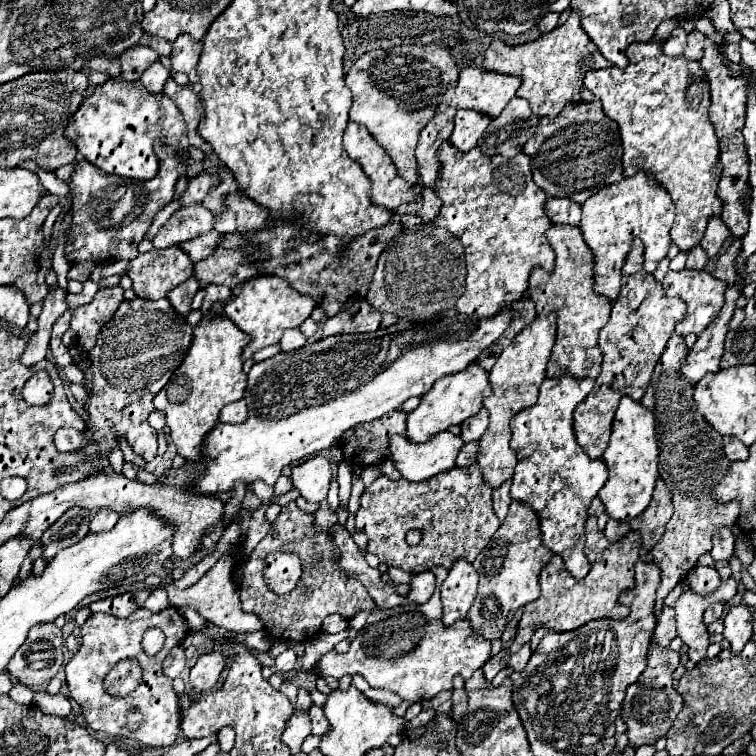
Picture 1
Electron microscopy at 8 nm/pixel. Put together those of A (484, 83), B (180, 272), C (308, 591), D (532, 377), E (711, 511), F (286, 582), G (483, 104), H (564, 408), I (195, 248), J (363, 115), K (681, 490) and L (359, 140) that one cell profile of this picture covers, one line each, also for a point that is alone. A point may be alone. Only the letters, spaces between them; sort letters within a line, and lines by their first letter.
A G
B
C
D
E K
F
H
I
J
L

